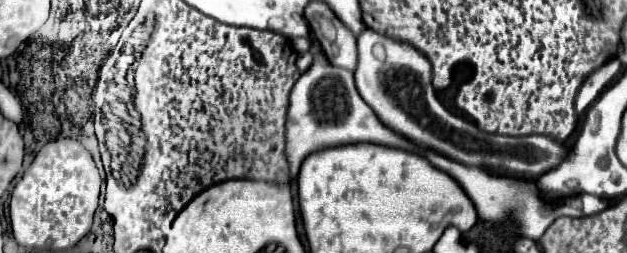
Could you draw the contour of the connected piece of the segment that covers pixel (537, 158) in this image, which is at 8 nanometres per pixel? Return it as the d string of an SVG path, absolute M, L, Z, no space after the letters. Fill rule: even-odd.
M365 28L357 36L357 68L355 68L355 84L361 98L375 110L375 114L385 122L385 126L393 126L405 138L413 138L417 146L429 146L429 150L441 150L441 154L481 168L499 168L501 172L537 178L543 172L553 170L565 160L569 150L547 136L497 136L479 130L475 124L451 114L437 100L433 90L433 64L431 60L411 46L409 42L389 38L371 28Z

